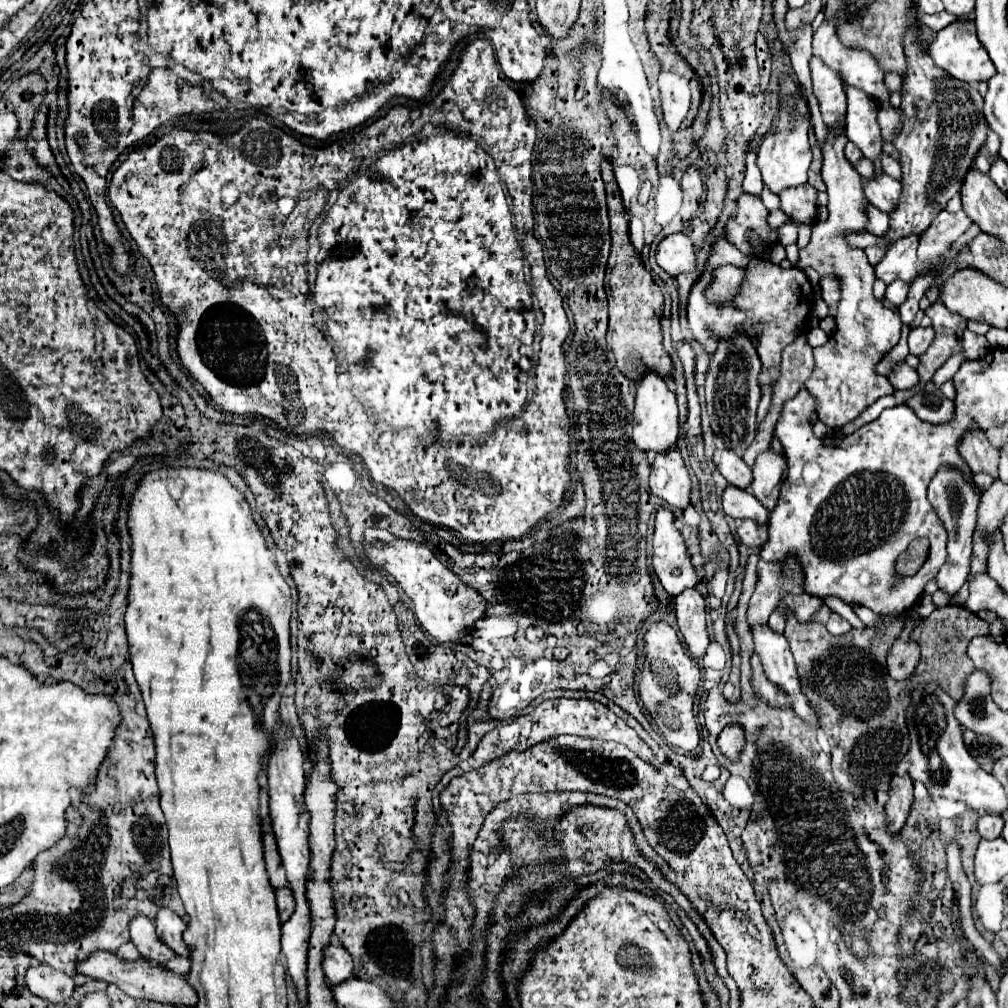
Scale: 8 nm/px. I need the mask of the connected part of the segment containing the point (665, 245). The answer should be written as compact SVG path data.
M672 234L658 244L656 250L658 266L670 276L696 270L696 248L686 234Z

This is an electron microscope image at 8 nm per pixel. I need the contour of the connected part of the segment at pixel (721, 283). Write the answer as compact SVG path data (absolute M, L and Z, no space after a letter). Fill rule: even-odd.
M722 266L714 272L714 284L706 290L706 298L714 300L716 304L734 300L734 294L738 292L740 284L744 280L744 272L734 266Z

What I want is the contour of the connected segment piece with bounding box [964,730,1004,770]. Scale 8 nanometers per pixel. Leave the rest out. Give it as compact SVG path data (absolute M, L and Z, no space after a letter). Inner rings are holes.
M964 730L964 740L966 740L966 748L974 756L974 760L978 760L978 764L984 766L984 770L988 770L996 760L1004 756L1000 744L996 744L990 736L984 734L980 736L972 730Z

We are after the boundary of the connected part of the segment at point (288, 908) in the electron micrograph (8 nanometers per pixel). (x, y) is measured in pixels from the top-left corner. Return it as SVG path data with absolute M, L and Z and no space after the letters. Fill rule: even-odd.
M288 886L284 888L278 888L276 890L276 904L278 904L278 916L280 916L280 922L286 922L292 912L294 912L294 894Z

